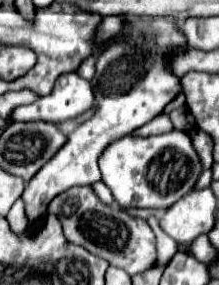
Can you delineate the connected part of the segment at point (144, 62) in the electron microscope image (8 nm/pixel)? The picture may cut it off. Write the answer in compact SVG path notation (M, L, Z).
M130 16L124 30L122 30L122 42L110 46L102 56L98 56L96 64L96 76L92 80L94 96L98 112L80 124L58 154L34 174L34 178L28 182L28 188L22 194L22 200L26 202L26 212L30 222L42 218L46 214L46 204L62 194L64 190L72 186L88 186L100 180L100 168L98 158L110 146L110 142L124 138L132 134L132 130L144 126L154 116L162 112L162 108L180 92L178 78L174 78L166 70L166 54L170 48L186 46L186 40L182 34L178 34L178 28L174 22L156 18L156 20L142 20L136 16Z

